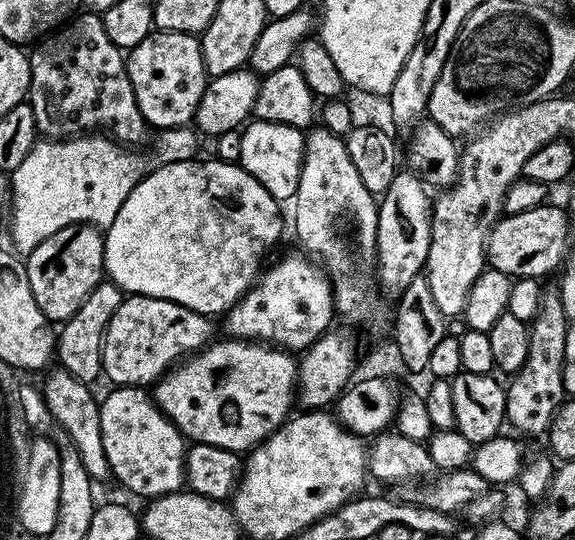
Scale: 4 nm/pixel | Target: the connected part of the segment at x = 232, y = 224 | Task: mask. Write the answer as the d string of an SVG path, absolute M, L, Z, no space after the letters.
M219 160L200 161L166 162L149 169L145 178L130 192L130 196L126 196L126 204L122 204L122 208L118 208L118 216L114 216L114 224L110 224L106 228L104 234L104 269L107 277L129 295L141 294L151 298L170 300L174 304L182 304L199 314L215 316L215 314L221 313L220 315L223 315L231 310L252 289L265 265L264 253L279 240L280 233L284 230L284 222L280 219L281 203L277 202L274 196L270 196L270 192L266 192L266 188L262 188L262 184L258 184L258 180L254 180L254 176L250 176L250 172L246 172L243 166L235 162Z

